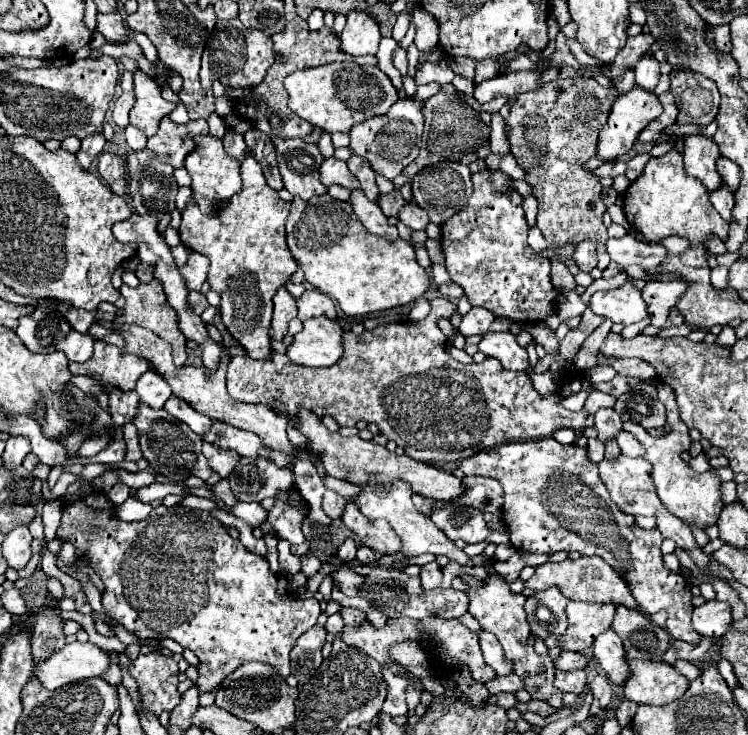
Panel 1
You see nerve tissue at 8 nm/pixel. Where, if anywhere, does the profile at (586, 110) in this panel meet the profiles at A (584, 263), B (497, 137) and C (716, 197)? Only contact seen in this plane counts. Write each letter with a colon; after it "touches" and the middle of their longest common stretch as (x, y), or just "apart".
A: touches (596, 247)
B: touches (507, 136)
C: apart

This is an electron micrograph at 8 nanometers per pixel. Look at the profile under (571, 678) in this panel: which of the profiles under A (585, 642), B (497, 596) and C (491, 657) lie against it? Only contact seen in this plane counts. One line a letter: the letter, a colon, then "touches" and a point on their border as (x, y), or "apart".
A: apart
B: touches (555, 684)
C: apart

